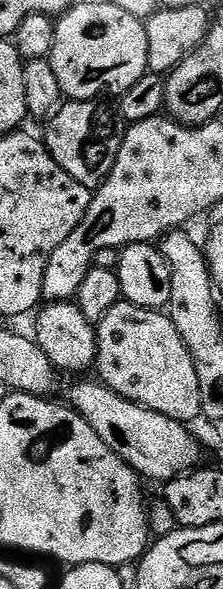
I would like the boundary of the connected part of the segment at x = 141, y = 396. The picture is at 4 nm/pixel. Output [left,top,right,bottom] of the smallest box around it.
[96,301,202,424]

